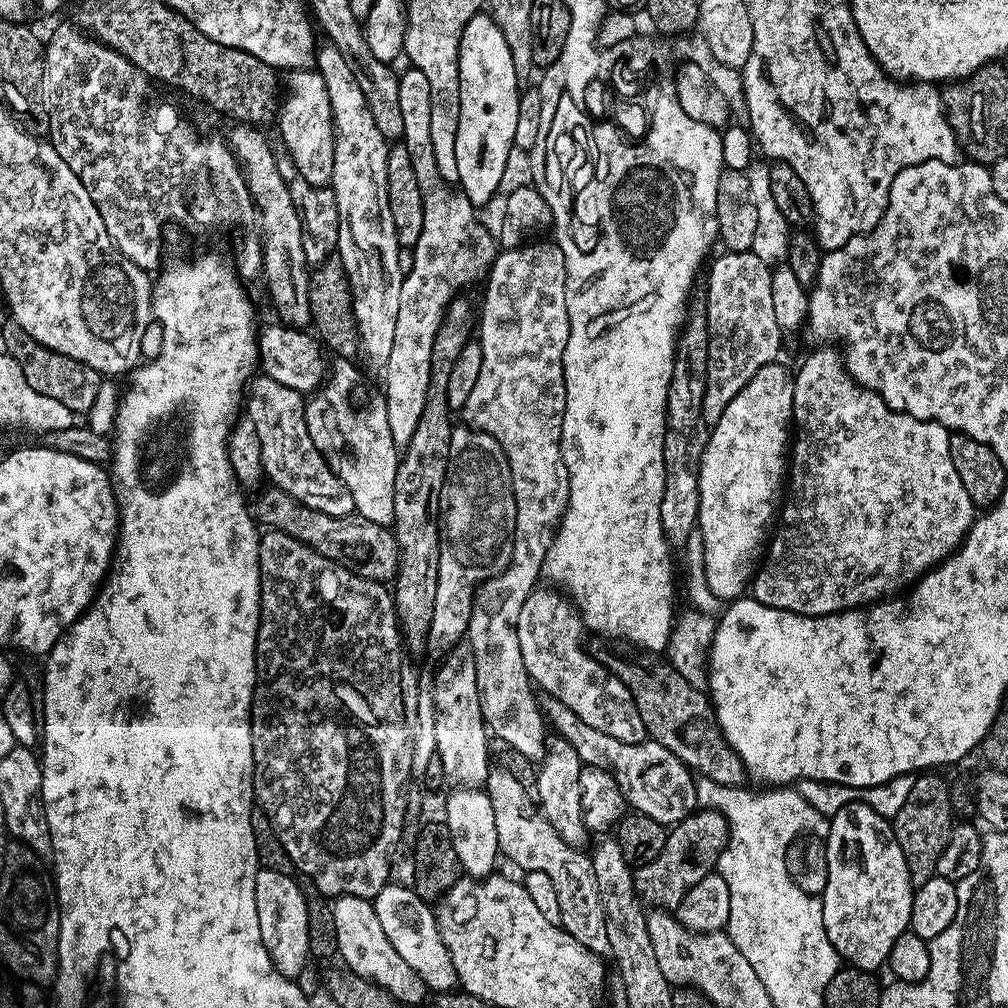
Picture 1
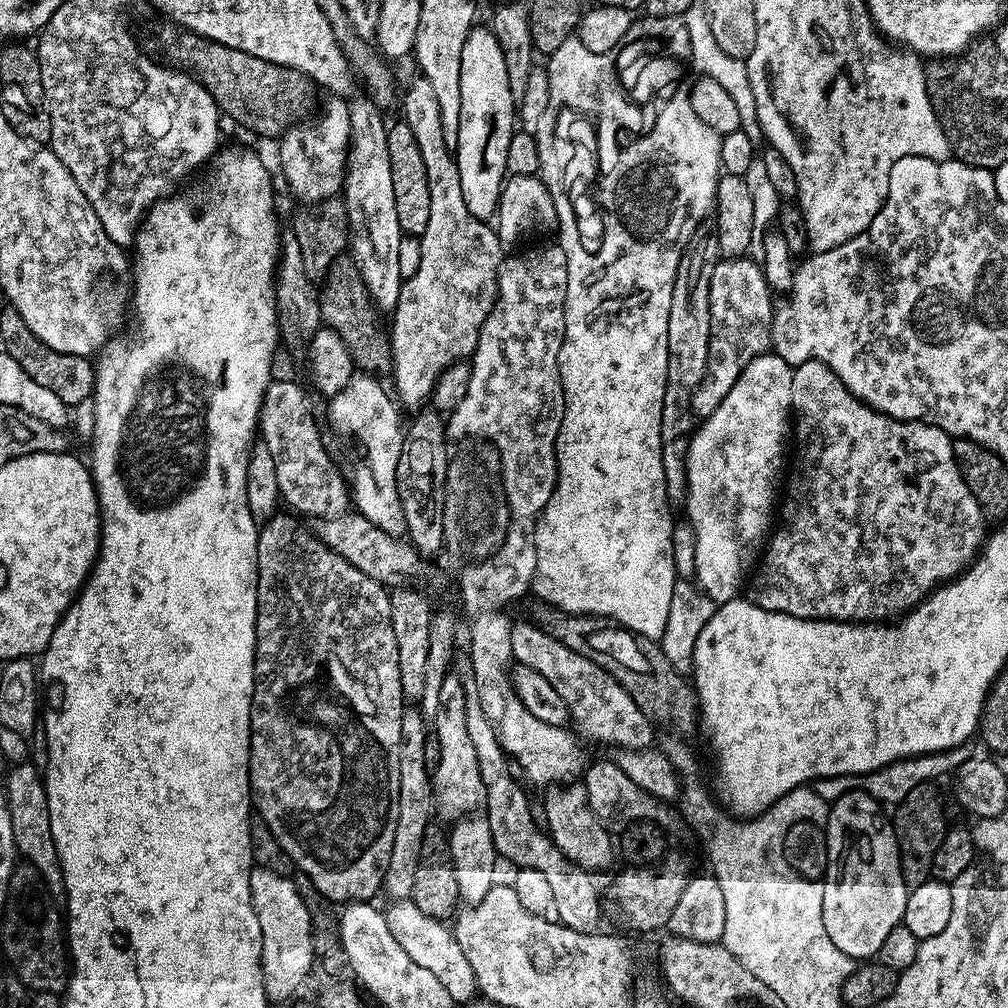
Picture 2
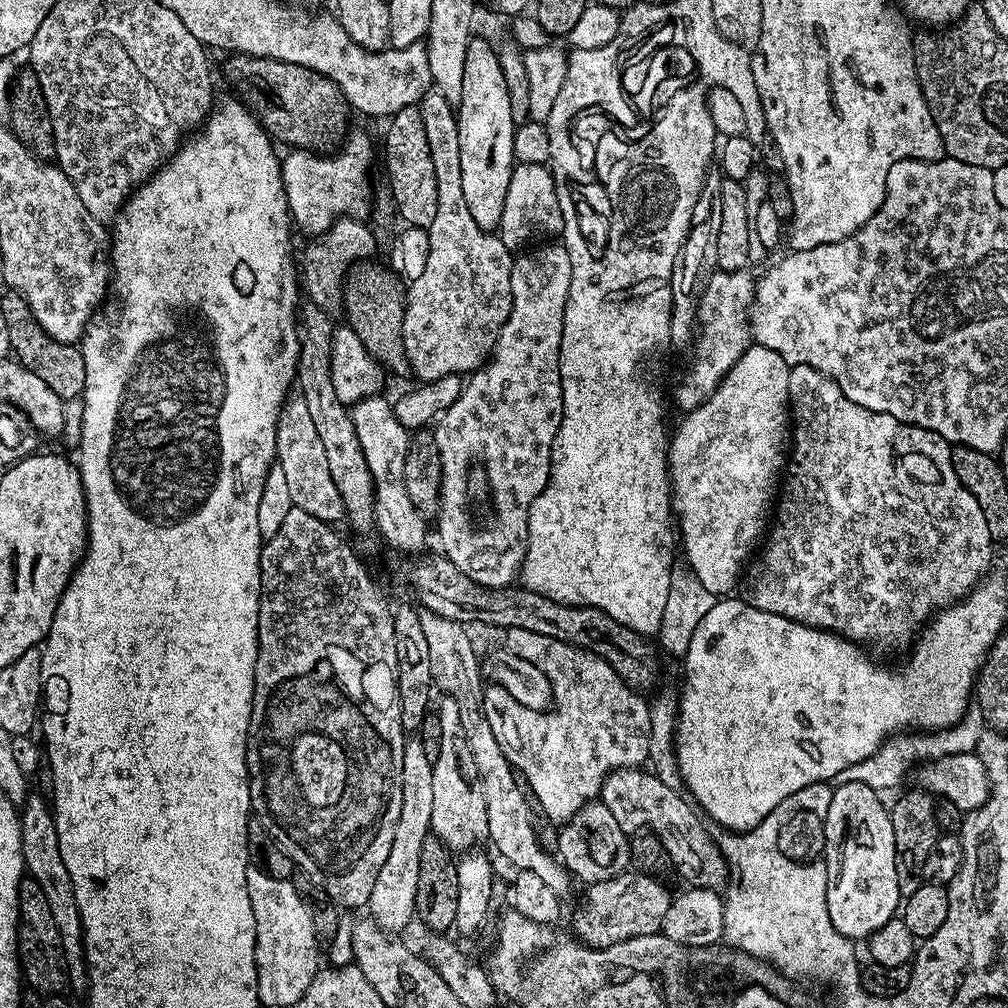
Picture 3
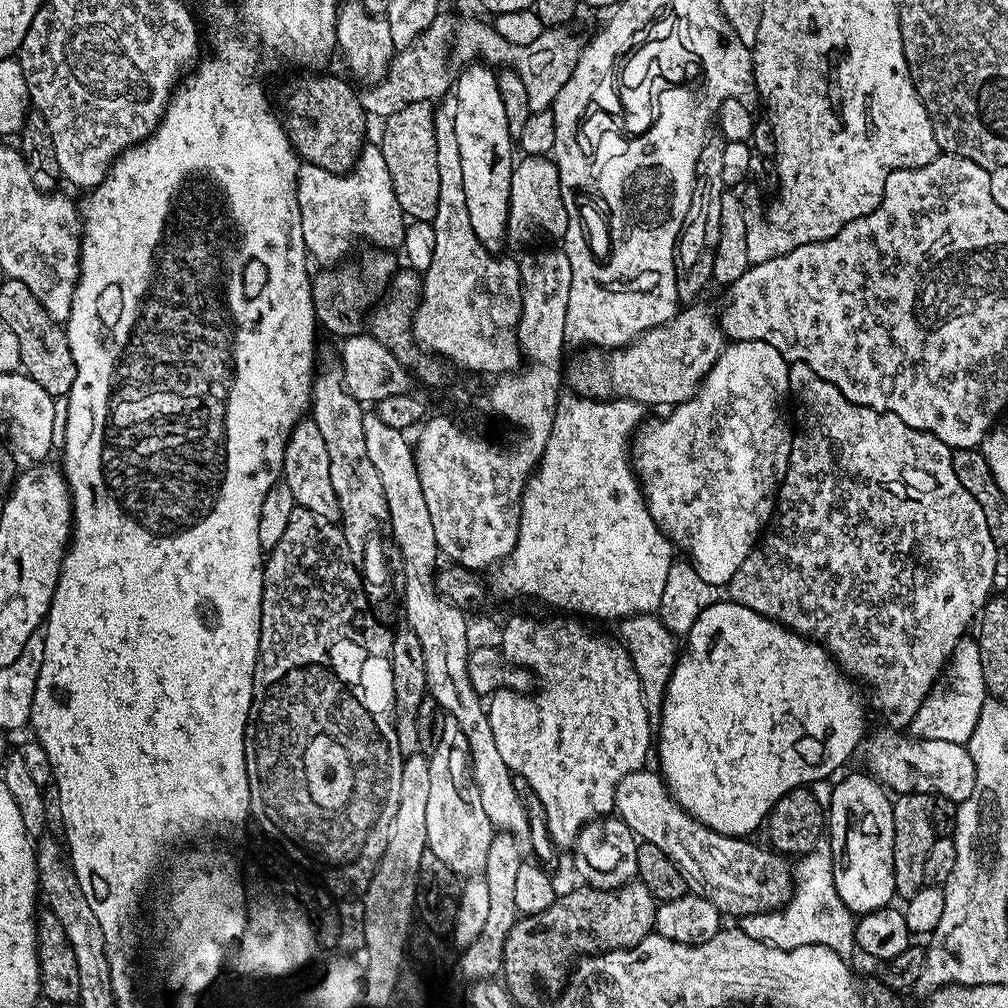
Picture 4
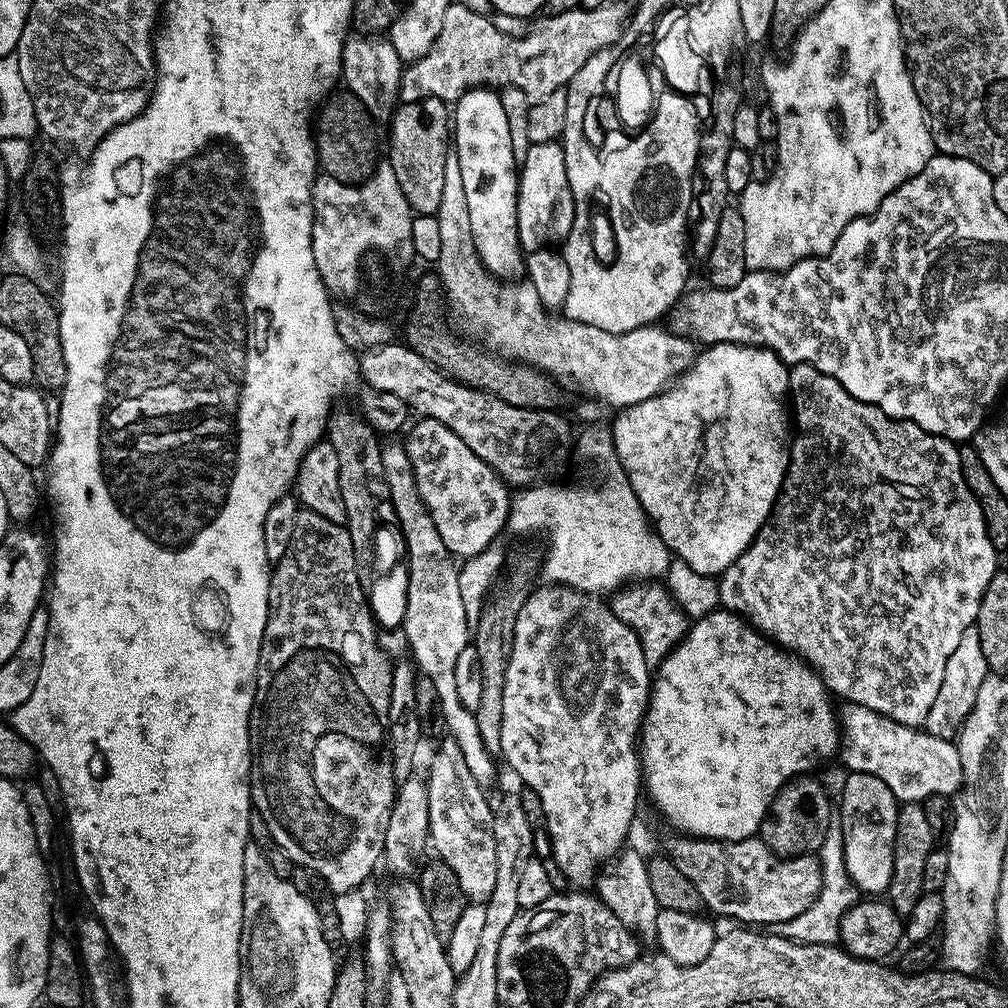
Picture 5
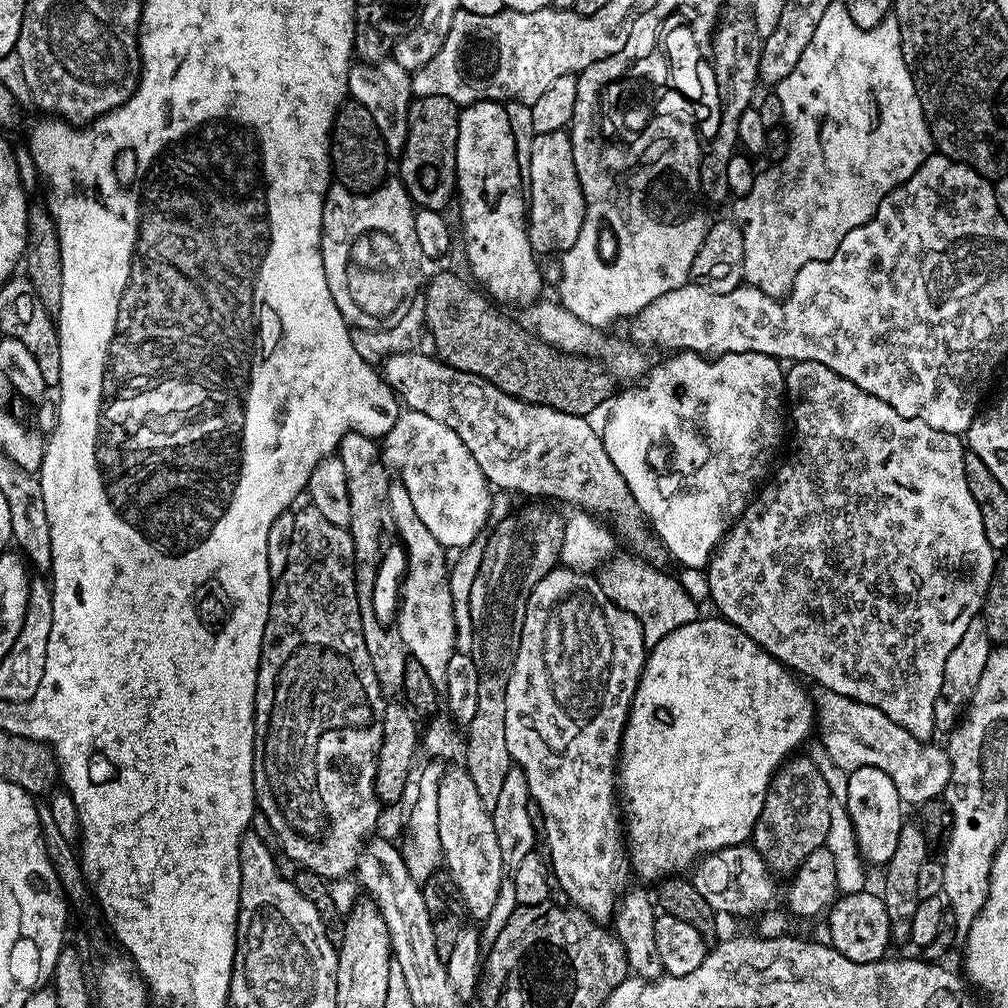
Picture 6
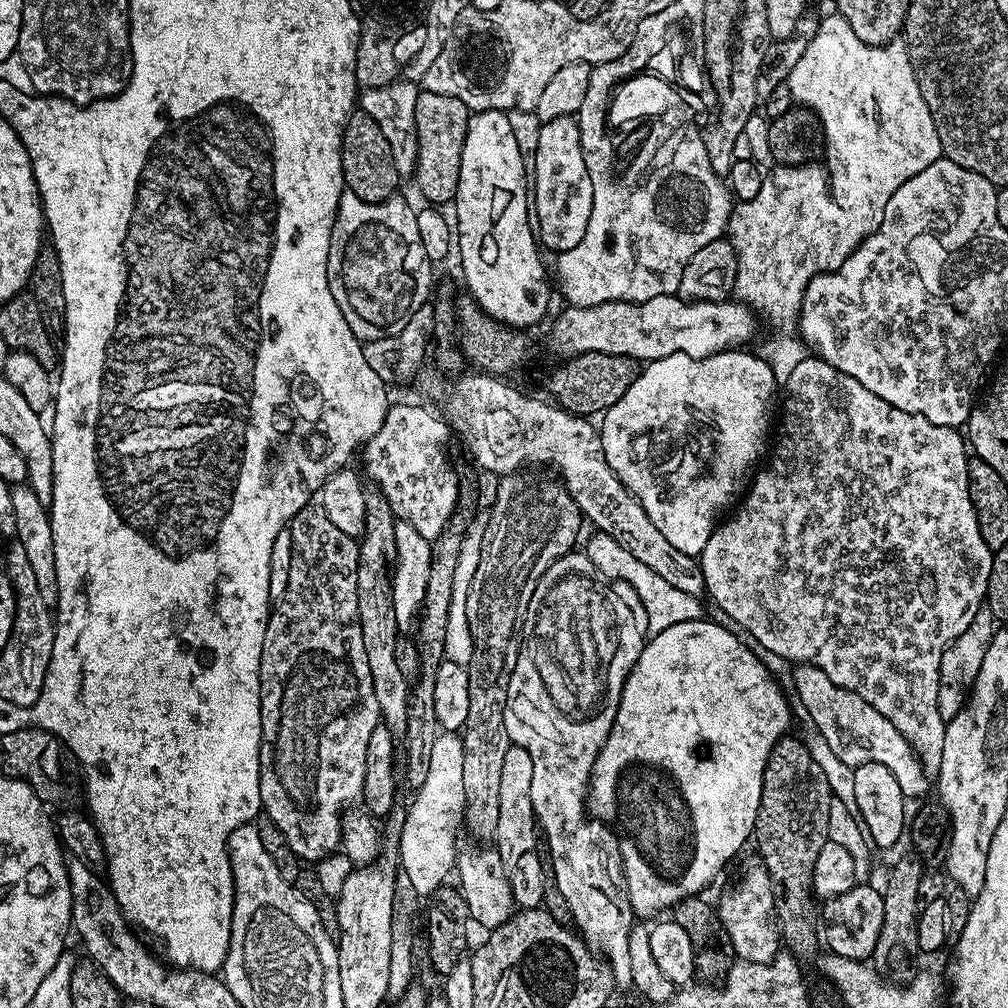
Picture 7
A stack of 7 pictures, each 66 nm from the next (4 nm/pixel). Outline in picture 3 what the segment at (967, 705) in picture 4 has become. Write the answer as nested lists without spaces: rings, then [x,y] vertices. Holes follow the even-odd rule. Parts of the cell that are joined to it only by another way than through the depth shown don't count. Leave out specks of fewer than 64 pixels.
[[[969,707],[964,713],[964,717],[953,724],[951,728],[942,728],[929,731],[927,734],[900,734],[895,738],[889,739],[875,756],[868,760],[858,762],[846,770],[842,770],[836,776],[836,784],[845,784],[846,782],[862,782],[866,786],[877,790],[884,788],[899,789],[900,783],[904,780],[904,775],[911,773],[917,767],[918,762],[927,762],[929,760],[940,760],[943,756],[950,754],[962,754],[963,752],[975,752],[980,736],[986,730],[986,725],[979,707]]]

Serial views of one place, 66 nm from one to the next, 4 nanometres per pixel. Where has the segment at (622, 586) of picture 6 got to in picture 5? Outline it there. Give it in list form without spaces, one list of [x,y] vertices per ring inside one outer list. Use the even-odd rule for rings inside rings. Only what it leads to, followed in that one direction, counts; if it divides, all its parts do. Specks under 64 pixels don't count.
[[[644,582],[619,589],[611,597],[610,607],[616,617],[621,618],[622,622],[638,634],[643,658],[649,668],[659,667],[665,657],[683,640],[690,627],[689,617],[677,607],[667,587],[658,582]]]

